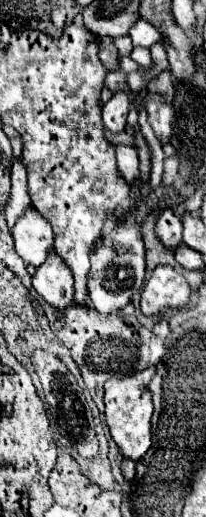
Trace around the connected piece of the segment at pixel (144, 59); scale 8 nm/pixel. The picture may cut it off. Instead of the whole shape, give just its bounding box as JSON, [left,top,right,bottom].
[130,47,152,67]

